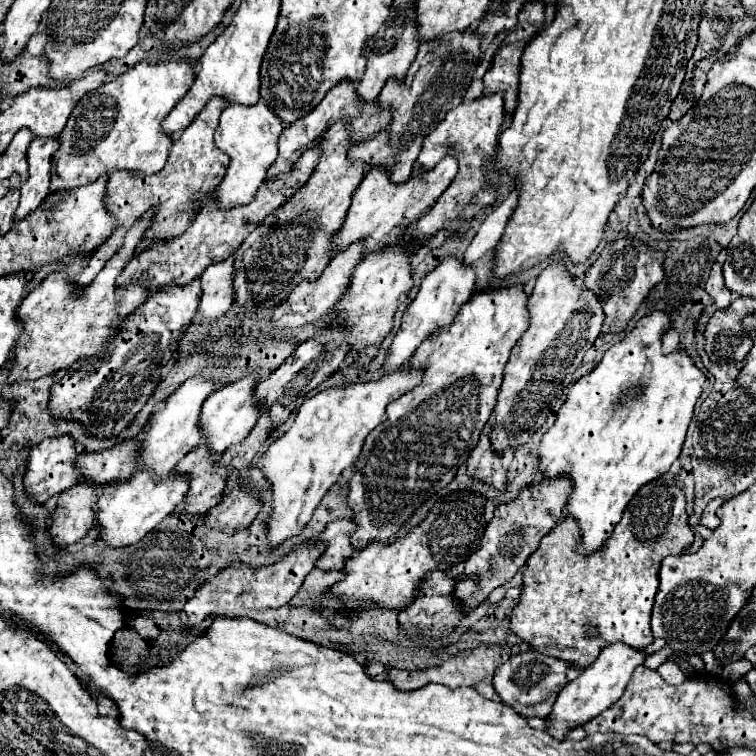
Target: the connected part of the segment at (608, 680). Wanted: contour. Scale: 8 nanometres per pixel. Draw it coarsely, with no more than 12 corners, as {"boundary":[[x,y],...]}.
{"boundary":[[612,643],[554,703],[548,733],[564,739],[616,703],[646,653]]}

